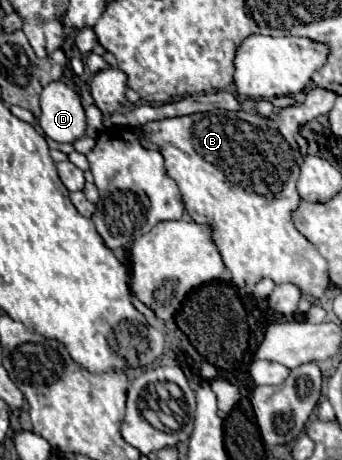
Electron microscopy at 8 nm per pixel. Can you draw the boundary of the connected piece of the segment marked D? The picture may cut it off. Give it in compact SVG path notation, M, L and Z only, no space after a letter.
M64 80L50 82L40 94L40 126L56 142L74 142L86 130L80 96Z

